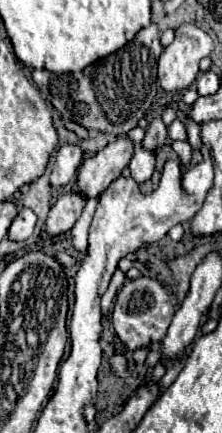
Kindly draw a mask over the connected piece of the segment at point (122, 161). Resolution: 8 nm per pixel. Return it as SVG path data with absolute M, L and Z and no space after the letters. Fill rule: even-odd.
M119 135L105 149L83 161L77 177L79 191L83 191L87 197L101 195L111 185L111 181L115 181L129 165L133 153L133 141L125 135Z

